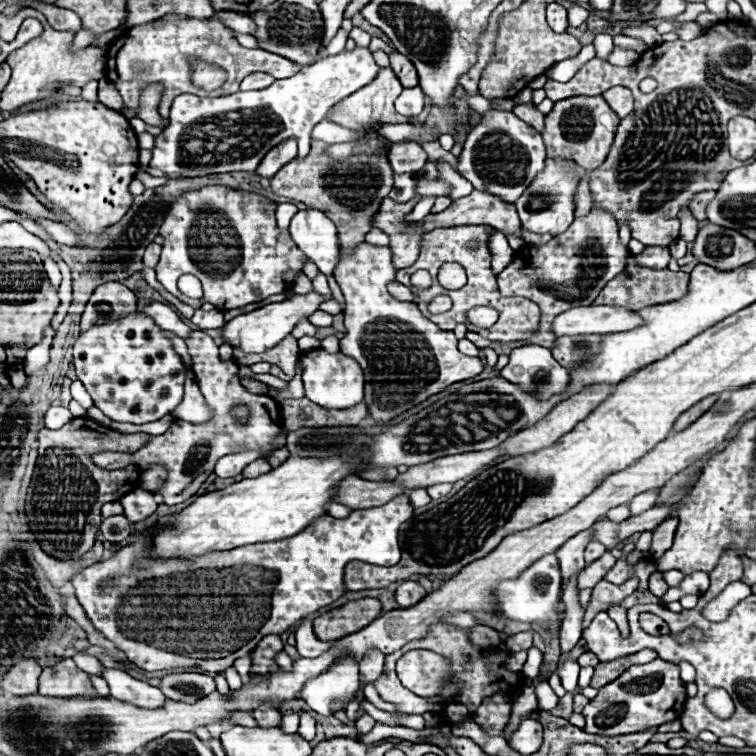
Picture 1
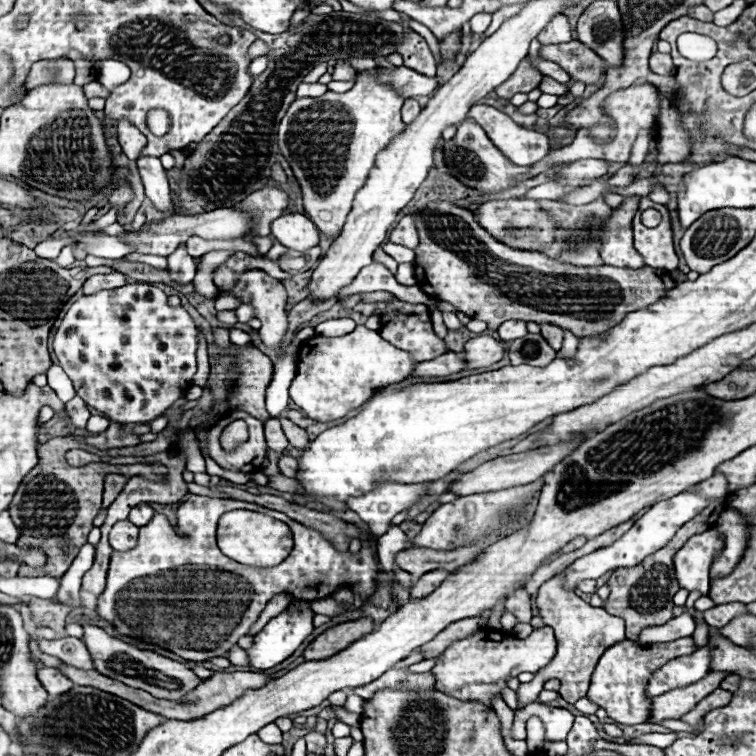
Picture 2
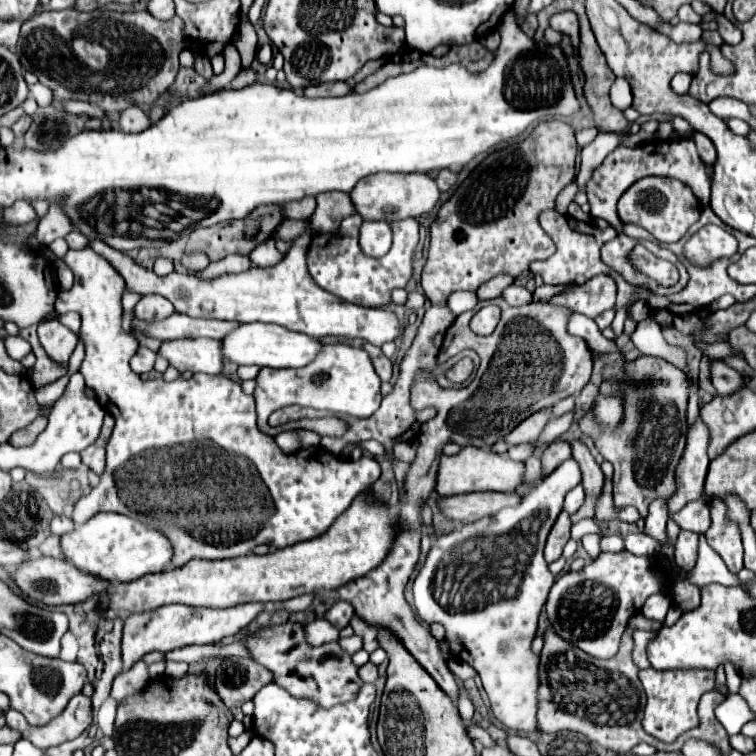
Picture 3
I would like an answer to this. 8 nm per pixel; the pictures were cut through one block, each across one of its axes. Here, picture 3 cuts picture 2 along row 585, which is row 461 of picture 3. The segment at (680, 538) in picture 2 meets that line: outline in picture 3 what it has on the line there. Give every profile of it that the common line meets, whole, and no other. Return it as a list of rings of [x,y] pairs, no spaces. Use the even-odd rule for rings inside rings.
[[[640,356],[636,362],[630,362],[628,374],[636,380],[642,376],[652,376],[652,384],[640,392],[626,394],[626,416],[622,426],[618,426],[614,432],[602,430],[592,420],[592,412],[588,412],[580,420],[580,428],[584,434],[594,438],[600,454],[614,466],[614,506],[618,510],[634,506],[640,514],[648,514],[652,500],[670,498],[676,490],[674,468],[684,452],[688,432],[688,380],[676,366],[654,356]]]

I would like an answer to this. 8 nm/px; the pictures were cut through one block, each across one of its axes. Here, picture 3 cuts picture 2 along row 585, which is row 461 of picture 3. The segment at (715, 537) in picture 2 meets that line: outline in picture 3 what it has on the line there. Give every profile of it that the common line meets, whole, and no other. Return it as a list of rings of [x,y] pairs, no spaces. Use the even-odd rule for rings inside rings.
[[[698,416],[698,420],[688,430],[686,450],[676,466],[676,492],[668,500],[668,514],[682,510],[688,502],[702,498],[704,478],[708,472],[708,442],[710,430]]]

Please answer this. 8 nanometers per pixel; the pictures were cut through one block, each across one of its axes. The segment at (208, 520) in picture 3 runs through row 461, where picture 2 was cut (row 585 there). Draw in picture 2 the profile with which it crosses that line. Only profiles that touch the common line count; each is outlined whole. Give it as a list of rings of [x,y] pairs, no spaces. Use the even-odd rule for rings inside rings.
[[[192,494],[178,506],[174,526],[164,514],[156,514],[150,524],[140,528],[136,548],[128,552],[112,552],[108,584],[104,594],[98,598],[98,614],[112,622],[120,634],[146,638],[184,660],[206,662],[216,656],[226,656],[226,650],[248,632],[274,594],[286,592],[296,600],[320,600],[334,594],[340,586],[350,586],[360,592],[364,602],[368,602],[374,596],[378,576],[380,568],[372,556],[370,540],[362,540],[362,550],[358,554],[340,554],[318,530],[298,524],[278,510],[244,500]],[[242,506],[254,506],[256,512],[270,512],[272,518],[278,518],[292,528],[294,552],[290,552],[284,562],[272,568],[250,568],[230,560],[218,550],[218,518],[224,512]],[[186,564],[206,564],[216,568],[180,568]],[[230,572],[236,576],[230,576]],[[238,576],[246,580],[238,580]],[[214,580],[220,580],[218,592]]]

